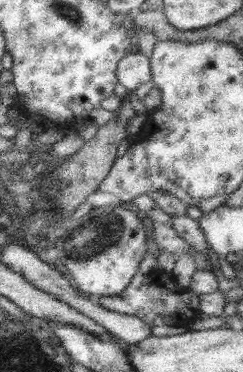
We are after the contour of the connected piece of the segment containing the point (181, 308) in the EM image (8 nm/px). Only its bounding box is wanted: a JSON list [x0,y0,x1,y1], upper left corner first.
[101,268,202,327]

